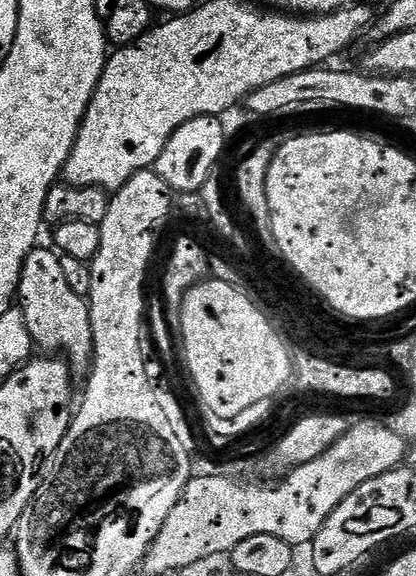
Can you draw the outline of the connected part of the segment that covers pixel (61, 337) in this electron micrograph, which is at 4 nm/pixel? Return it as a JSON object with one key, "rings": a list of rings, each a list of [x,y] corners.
{"rings":[[[40,245],[26,257],[20,274],[18,309],[26,317],[26,329],[30,329],[33,344],[44,350],[41,352],[59,353],[77,372],[89,370],[93,354],[88,305],[66,285],[66,273],[62,273],[60,255],[55,250],[47,251]]]}

